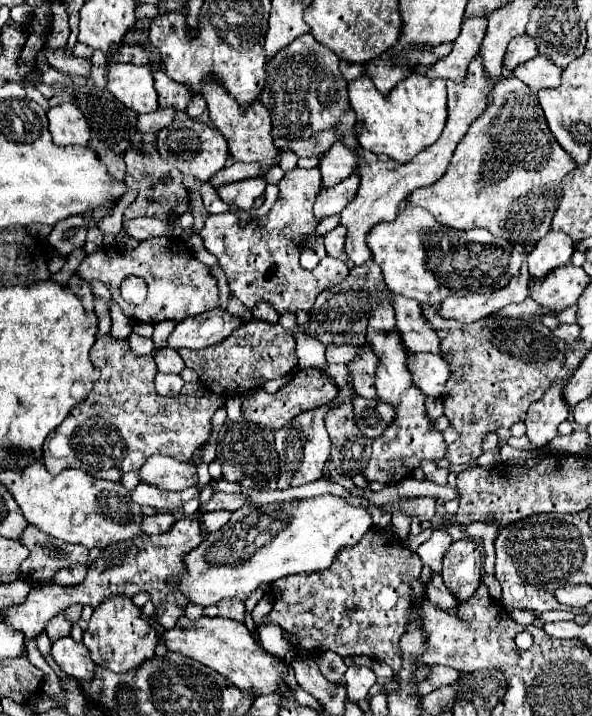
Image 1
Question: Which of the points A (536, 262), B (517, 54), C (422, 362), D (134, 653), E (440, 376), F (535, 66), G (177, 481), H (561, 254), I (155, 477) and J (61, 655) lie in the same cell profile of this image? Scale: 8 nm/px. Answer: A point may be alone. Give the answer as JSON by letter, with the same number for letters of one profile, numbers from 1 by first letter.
{"A":1,"B":2,"C":3,"D":4,"E":3,"F":5,"G":6,"H":1,"I":6,"J":7}

